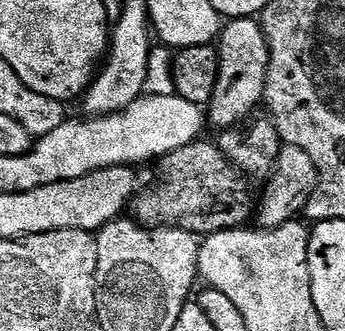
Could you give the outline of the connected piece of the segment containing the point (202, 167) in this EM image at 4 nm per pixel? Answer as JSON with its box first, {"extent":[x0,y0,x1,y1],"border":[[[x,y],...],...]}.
{"extent":[130,139,254,238],"border":[[[207,139],[196,140],[182,150],[174,150],[163,157],[164,173],[149,188],[141,187],[130,201],[130,216],[145,228],[181,228],[193,232],[197,238],[213,236],[215,232],[225,232],[231,228],[242,228],[254,216],[254,196],[249,181],[243,172],[224,155],[215,143],[207,144]]]}

